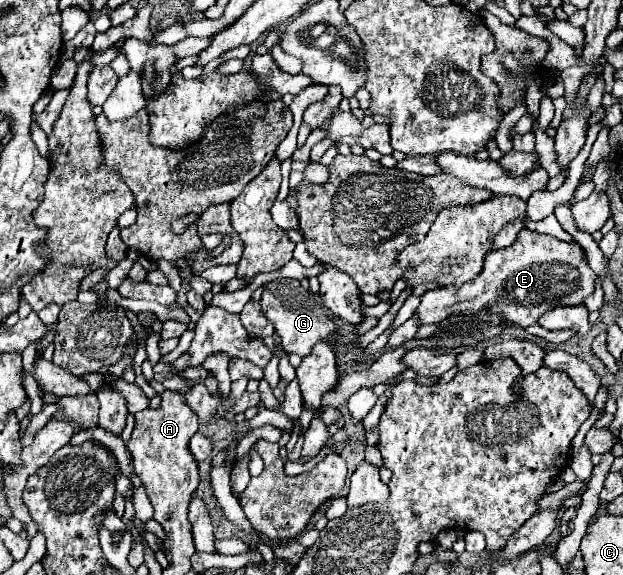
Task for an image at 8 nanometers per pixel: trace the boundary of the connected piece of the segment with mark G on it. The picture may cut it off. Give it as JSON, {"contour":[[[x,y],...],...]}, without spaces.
{"contour":[[[278,278],[270,284],[266,284],[264,294],[262,294],[262,308],[264,308],[264,314],[268,316],[268,320],[274,324],[276,332],[280,334],[284,350],[290,354],[298,354],[304,358],[312,352],[314,344],[318,344],[318,342],[326,342],[332,346],[332,350],[340,350],[342,354],[354,350],[354,346],[352,346],[354,342],[342,338],[340,324],[332,322],[328,308],[324,304],[318,306],[318,296],[312,296],[308,290],[304,290],[298,280]]]}

